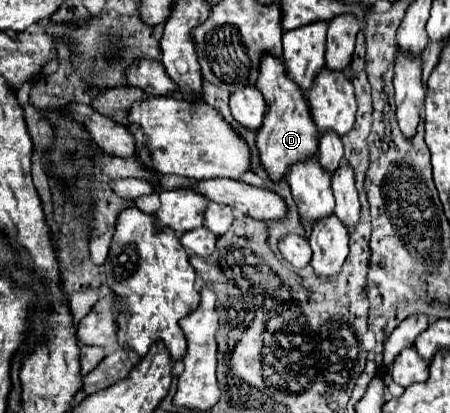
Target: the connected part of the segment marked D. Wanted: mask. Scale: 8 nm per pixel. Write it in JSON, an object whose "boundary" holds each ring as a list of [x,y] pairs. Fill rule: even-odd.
{"boundary":[[[263,57],[261,69],[259,69],[259,79],[257,79],[257,89],[263,93],[265,103],[267,103],[267,113],[263,119],[263,125],[257,131],[257,149],[259,149],[259,161],[269,173],[271,181],[281,181],[289,169],[317,153],[319,139],[317,139],[317,129],[313,127],[313,119],[307,107],[307,101],[289,81],[283,73],[283,61],[277,57]]]}

